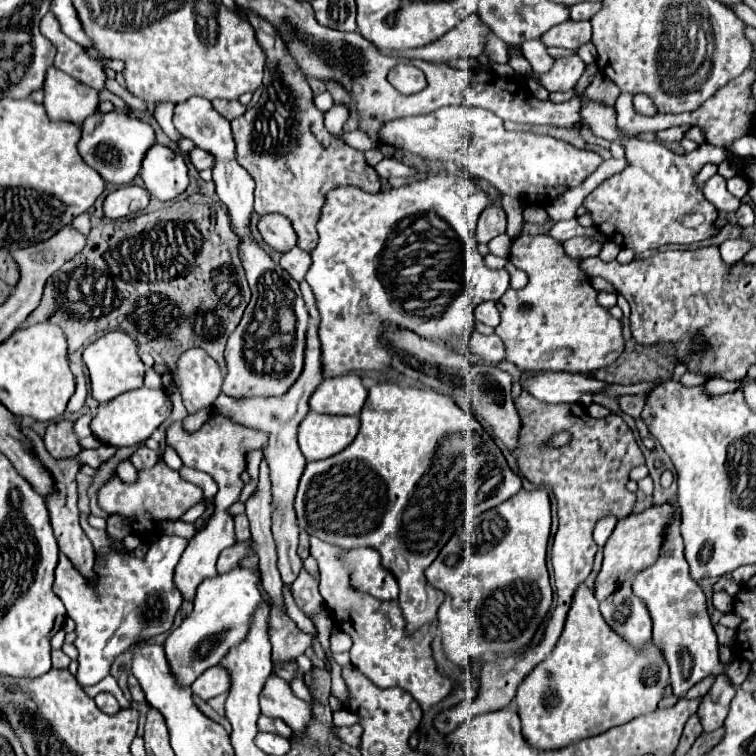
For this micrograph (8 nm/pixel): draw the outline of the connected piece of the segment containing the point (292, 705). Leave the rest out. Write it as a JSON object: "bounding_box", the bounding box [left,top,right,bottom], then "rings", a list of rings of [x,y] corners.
{"bounding_box":[259,674,311,736],"rings":[[[271,674],[265,680],[259,702],[261,702],[261,712],[265,716],[285,720],[293,728],[293,736],[299,736],[311,720],[311,706],[299,700],[293,694],[289,682],[277,678],[275,674]]]}

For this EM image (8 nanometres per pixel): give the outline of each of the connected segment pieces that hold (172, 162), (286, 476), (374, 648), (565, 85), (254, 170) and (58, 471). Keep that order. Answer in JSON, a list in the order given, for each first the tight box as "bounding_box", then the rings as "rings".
[{"bounding_box":[139,144,189,200],"rings":[[[153,144],[147,150],[139,176],[147,192],[157,200],[173,200],[189,186],[187,164],[183,156],[161,144]]]},{"bounding_box":[217,322,323,584],"rings":[[[309,322],[307,328],[307,348],[305,348],[305,368],[301,372],[301,376],[297,378],[297,382],[289,388],[287,394],[283,394],[281,398],[231,398],[227,394],[221,394],[217,398],[217,412],[231,418],[233,422],[245,426],[245,428],[253,428],[257,432],[265,432],[269,434],[269,440],[265,444],[263,458],[269,464],[269,478],[271,478],[271,508],[273,508],[273,538],[277,544],[277,568],[281,572],[281,578],[285,584],[291,584],[301,568],[303,562],[297,556],[297,540],[299,540],[299,526],[297,526],[297,518],[295,518],[295,510],[293,510],[293,500],[297,494],[297,484],[299,478],[303,474],[303,468],[307,464],[305,456],[301,454],[299,446],[297,446],[297,426],[299,422],[305,418],[305,414],[309,412],[309,396],[313,394],[313,390],[317,388],[317,384],[321,384],[323,380],[323,364],[321,364],[321,340],[317,334],[317,324]]]},{"bounding_box":[311,536,453,710],"rings":[[[315,536],[311,538],[311,556],[317,560],[321,570],[319,592],[327,608],[333,608],[333,618],[339,624],[339,630],[353,638],[351,664],[381,688],[399,686],[411,692],[413,698],[421,704],[421,708],[427,710],[429,706],[445,698],[453,688],[453,682],[447,680],[441,672],[437,672],[437,666],[431,658],[429,626],[421,628],[421,632],[415,632],[413,636],[405,636],[405,620],[401,616],[401,610],[397,608],[397,600],[379,602],[373,600],[373,596],[355,592],[349,586],[349,572],[339,560],[339,554],[341,548],[325,544]]]},{"bounding_box":[533,54,585,92],"rings":[[[573,54],[569,58],[557,58],[557,66],[553,68],[553,72],[549,72],[549,76],[537,76],[537,74],[533,76],[539,78],[539,82],[549,92],[565,92],[575,87],[583,72],[585,72],[585,64],[577,54]]]},{"bounding_box":[231,12,381,252],"rings":[[[247,12],[247,16],[267,60],[259,102],[231,122],[237,162],[255,180],[255,212],[259,216],[271,212],[287,216],[297,232],[297,246],[311,252],[319,240],[317,222],[327,192],[339,186],[355,186],[377,194],[381,192],[379,174],[365,162],[359,150],[339,142],[327,132],[323,112],[315,108],[313,92],[295,60],[291,60],[283,40],[275,34],[275,28],[253,12]]]},{"bounding_box":[23,428,117,584],"rings":[[[23,428],[23,432],[33,440],[33,448],[37,452],[37,456],[41,458],[41,462],[49,468],[49,472],[53,474],[53,478],[57,480],[57,492],[53,496],[49,496],[47,500],[47,510],[49,510],[49,518],[51,518],[51,526],[53,526],[53,532],[55,532],[55,538],[59,542],[59,550],[73,562],[75,570],[89,582],[93,584],[97,580],[97,574],[93,572],[93,564],[95,564],[95,550],[89,542],[89,538],[85,536],[85,532],[81,530],[79,526],[79,510],[77,510],[77,484],[75,484],[75,474],[79,470],[81,464],[89,464],[91,468],[97,468],[101,462],[105,462],[109,456],[115,454],[117,448],[113,446],[101,446],[101,448],[95,448],[95,450],[83,450],[79,452],[79,456],[75,456],[73,460],[71,458],[63,458],[61,462],[57,462],[53,456],[49,456],[49,452],[45,450],[43,446],[43,440],[31,430],[31,428]]]}]

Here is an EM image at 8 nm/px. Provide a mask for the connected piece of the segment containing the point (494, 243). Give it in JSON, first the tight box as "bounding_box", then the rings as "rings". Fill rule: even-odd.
{"bounding_box":[488,233,512,258],"rings":[[[507,233],[500,234],[493,238],[488,243],[488,248],[491,254],[506,258],[509,256],[512,239]]]}

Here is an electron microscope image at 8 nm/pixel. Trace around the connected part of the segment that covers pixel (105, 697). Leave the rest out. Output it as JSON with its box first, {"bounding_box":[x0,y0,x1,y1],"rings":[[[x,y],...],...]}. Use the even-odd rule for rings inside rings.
{"bounding_box":[95,692,119,714],"rings":[[[99,692],[99,694],[95,696],[95,704],[97,704],[97,708],[99,708],[99,710],[103,710],[105,714],[119,712],[119,704],[117,704],[115,696],[113,696],[113,694],[109,694],[109,692]]]}

